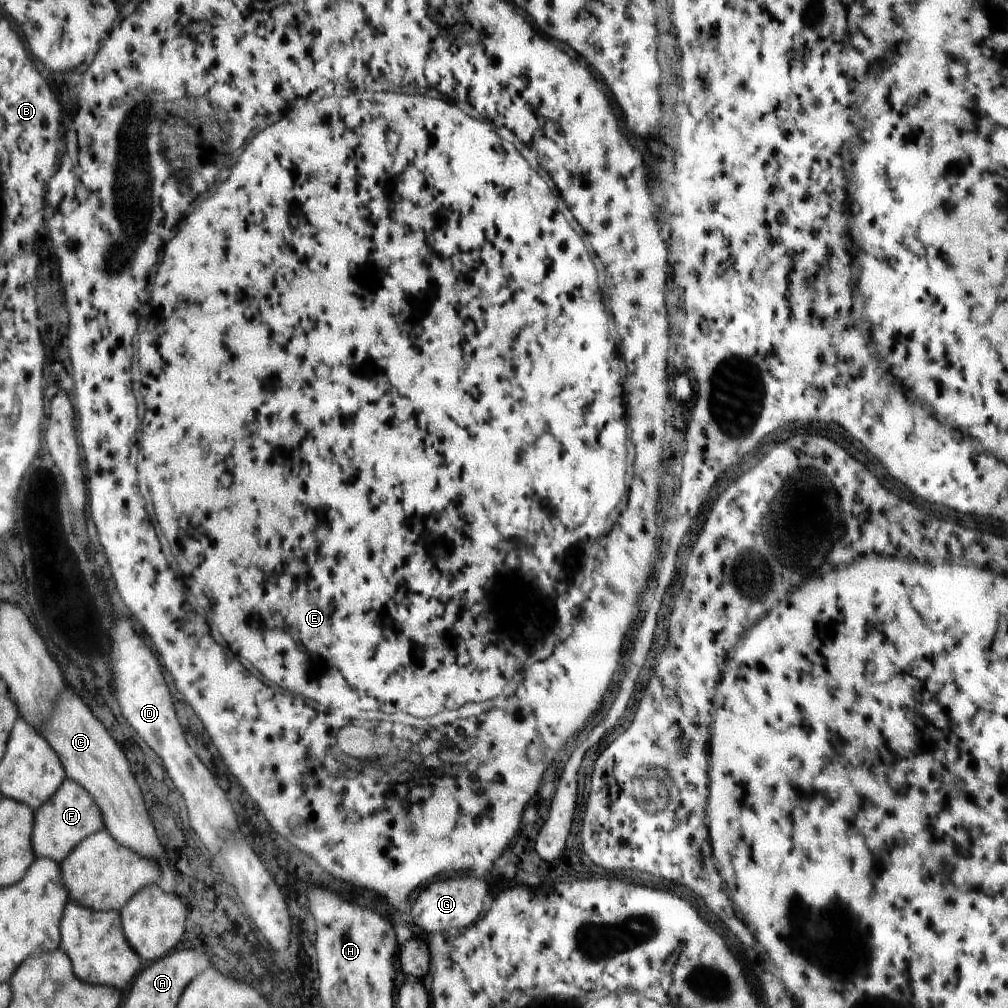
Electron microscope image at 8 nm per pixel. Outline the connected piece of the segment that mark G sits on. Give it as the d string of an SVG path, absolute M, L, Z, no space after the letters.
M466 876L466 878L438 880L438 882L432 882L418 896L416 904L412 906L412 918L428 934L436 934L436 932L442 932L442 930L448 930L448 928L458 928L460 930L464 926L470 926L478 918L486 894L488 894L486 882L482 882L478 878Z

